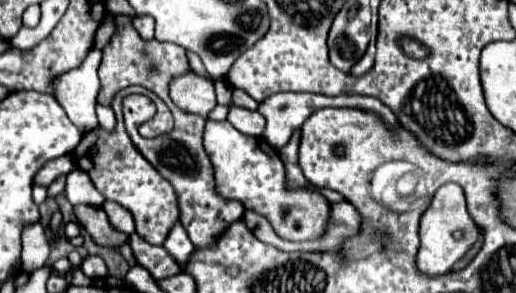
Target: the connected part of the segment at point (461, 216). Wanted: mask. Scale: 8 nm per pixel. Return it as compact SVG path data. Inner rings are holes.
M443 185L437 189L431 205L421 217L419 237L421 237L421 244L416 257L416 265L420 273L429 276L438 276L451 271L455 263L475 245L479 237L479 227L473 223L473 219L467 213L465 195L459 185ZM455 231L463 231L463 237L455 239L453 235Z

